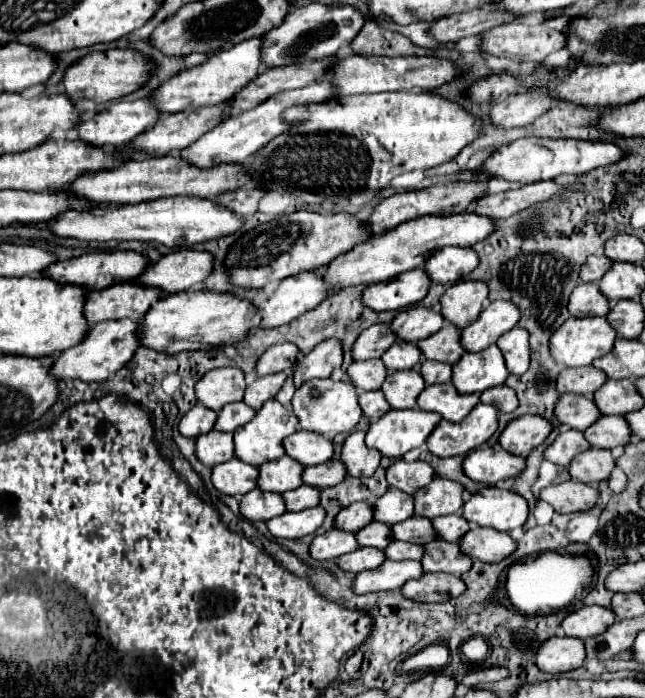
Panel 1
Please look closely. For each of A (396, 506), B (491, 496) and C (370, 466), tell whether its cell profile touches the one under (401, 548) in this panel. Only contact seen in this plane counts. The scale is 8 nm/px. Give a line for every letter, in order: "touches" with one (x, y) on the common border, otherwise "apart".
A: apart
B: apart
C: apart

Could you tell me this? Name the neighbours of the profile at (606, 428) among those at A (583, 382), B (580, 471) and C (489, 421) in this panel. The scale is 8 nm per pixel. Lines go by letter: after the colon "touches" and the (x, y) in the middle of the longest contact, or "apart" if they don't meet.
A: apart
B: touches (601, 448)
C: apart

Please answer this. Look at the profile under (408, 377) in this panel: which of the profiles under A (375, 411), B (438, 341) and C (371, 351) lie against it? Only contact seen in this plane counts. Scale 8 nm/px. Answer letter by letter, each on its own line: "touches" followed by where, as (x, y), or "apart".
A: touches (386, 398)
B: apart
C: apart

